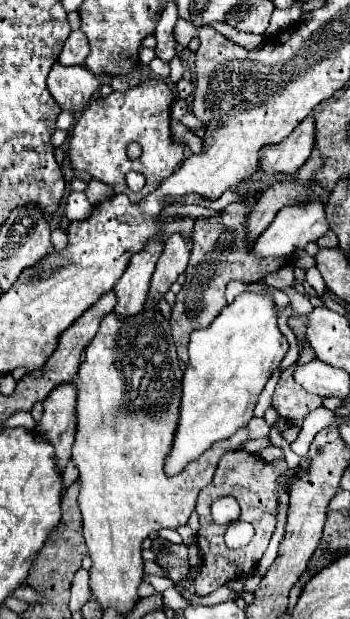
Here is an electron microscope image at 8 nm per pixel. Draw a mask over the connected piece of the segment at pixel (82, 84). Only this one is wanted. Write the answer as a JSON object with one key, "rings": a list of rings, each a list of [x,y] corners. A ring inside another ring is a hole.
{"rings":[[[53,64],[47,76],[47,88],[57,104],[73,114],[79,114],[89,104],[93,92],[105,84],[103,76],[95,76],[85,66],[61,66]]]}

